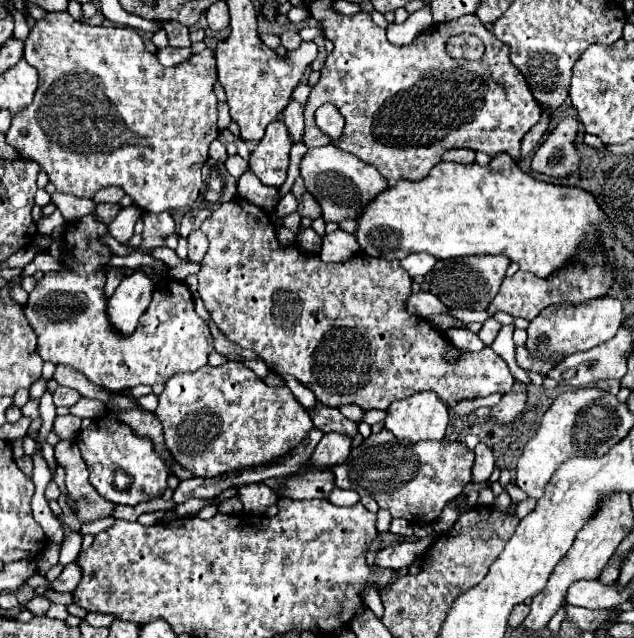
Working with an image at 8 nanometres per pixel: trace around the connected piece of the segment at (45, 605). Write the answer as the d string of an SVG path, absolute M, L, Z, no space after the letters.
M33 596L25 608L31 610L31 614L35 614L35 616L43 616L43 614L49 610L49 606L51 606L51 602L49 602L47 598L43 598L43 596Z

